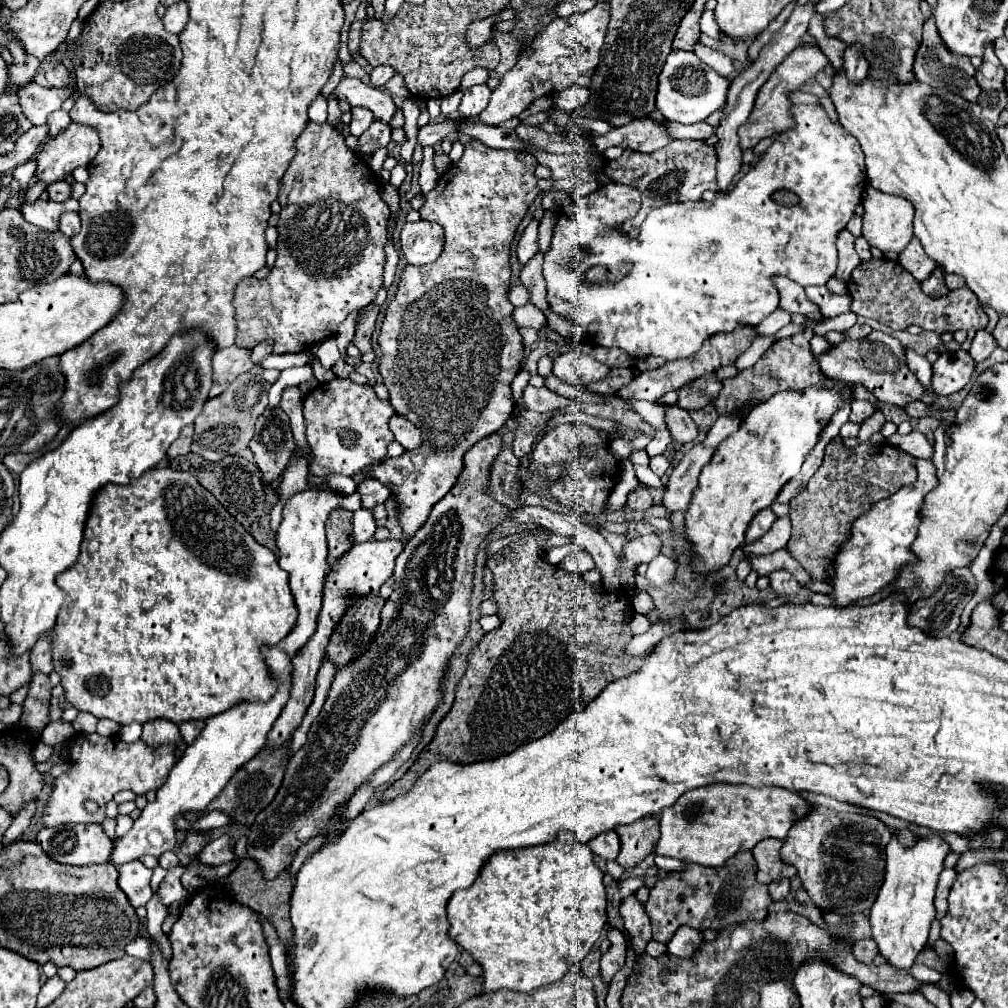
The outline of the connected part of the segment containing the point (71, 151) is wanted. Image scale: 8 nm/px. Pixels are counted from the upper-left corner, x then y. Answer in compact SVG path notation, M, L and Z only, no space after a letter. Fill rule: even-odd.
M72 123L64 133L44 143L42 151L36 155L38 167L34 177L46 187L56 181L64 181L76 167L88 165L98 151L98 133L92 127Z

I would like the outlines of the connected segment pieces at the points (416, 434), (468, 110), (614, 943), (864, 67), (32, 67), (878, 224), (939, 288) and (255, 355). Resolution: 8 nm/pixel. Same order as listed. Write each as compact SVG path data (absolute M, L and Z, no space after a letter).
M394 415L394 417L390 419L390 429L392 429L396 441L398 441L404 449L416 449L416 447L420 447L420 443L422 443L422 433L420 433L420 429L418 429L414 423L410 423L408 419L402 419L400 415Z
M474 85L474 87L466 89L464 99L462 99L460 107L458 107L460 115L462 117L476 117L476 115L480 115L486 109L486 105L488 105L490 93L492 91L488 89L488 85Z
M612 926L608 927L607 938L611 942L608 953L602 955L600 959L600 973L602 973L602 983L606 985L606 989L612 983L612 977L624 967L626 963L626 939L623 933Z
M848 47L844 53L844 67L846 67L846 77L850 83L862 83L868 77L868 63L862 55L860 47Z
M26 55L24 63L10 65L10 91L16 93L20 87L26 87L28 83L32 83L36 71L40 71L40 63L42 61L38 61L36 57Z
M870 185L864 189L862 205L864 205L862 235L870 243L870 247L878 247L880 251L894 251L894 253L904 251L904 247L914 237L914 231L912 231L914 207L908 201L904 201L904 197L882 193L882 191L878 191L878 189L870 187Z
M940 267L932 273L930 279L926 279L926 281L922 283L922 291L924 291L926 295L930 295L930 297L942 297L942 295L948 293L948 289L944 287L944 275L942 275L942 269L940 269Z
M264 341L264 343L260 343L260 345L256 345L256 347L252 349L252 361L254 361L256 365L260 365L270 353L272 353L272 345Z

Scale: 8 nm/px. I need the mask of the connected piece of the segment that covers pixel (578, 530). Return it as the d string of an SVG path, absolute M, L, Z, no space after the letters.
M490 435L476 443L468 455L464 455L464 471L460 473L460 479L456 481L456 487L448 495L444 495L434 507L428 517L428 521L416 531L416 535L406 543L404 551L396 559L394 567L394 593L388 597L384 609L382 609L382 623L380 629L372 641L372 647L356 659L356 663L350 663L342 671L336 673L328 699L320 711L320 715L314 719L308 743L290 759L284 783L280 785L280 791L276 793L276 799L260 811L256 821L252 823L250 835L248 835L248 855L256 859L256 863L262 867L264 877L272 879L280 871L288 869L292 863L292 857L296 849L304 843L308 843L312 837L316 837L320 831L324 831L324 825L332 817L332 813L352 795L362 783L366 783L376 769L380 769L386 761L392 759L392 755L410 741L412 733L420 727L422 719L438 707L442 701L442 669L446 667L446 661L452 657L454 649L462 643L462 639L468 633L470 627L470 593L472 593L472 573L474 573L474 559L478 545L484 541L484 537L496 527L498 521L504 517L512 517L516 521L534 521L536 525L548 527L550 531L558 535L570 535L574 541L582 543L584 549L592 555L596 569L602 573L602 585L610 591L618 591L622 587L620 579L620 559L618 553L610 547L610 543L604 539L604 535L582 521L578 515L572 513L554 513L544 507L520 507L516 511L510 511L490 497L486 497L486 477L488 469L498 455L502 447L502 439L498 435Z

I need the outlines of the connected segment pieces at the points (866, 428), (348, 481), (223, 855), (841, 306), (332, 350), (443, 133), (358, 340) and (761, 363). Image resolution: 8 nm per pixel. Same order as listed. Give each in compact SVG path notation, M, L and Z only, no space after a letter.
M876 411L872 417L868 417L868 419L862 423L862 427L860 427L860 435L858 435L858 441L860 441L860 443L866 443L866 441L870 439L872 433L876 433L876 431L880 431L880 429L884 427L884 423L886 423L884 413L882 413L882 411Z
M330 474L322 477L310 475L310 484L312 487L320 485L320 483L328 483L330 489L339 492L345 496L351 495L356 491L356 483L350 476L342 474Z
M228 833L218 837L216 841L208 843L200 853L200 861L204 865L210 865L210 867L228 863L232 859L234 859L234 845L232 845L232 837Z
M808 285L806 287L808 299L816 303L824 317L836 317L841 313L852 311L852 298L850 295L834 295L824 285Z
M334 337L318 343L312 351L316 353L316 357L318 357L318 361L324 369L332 369L334 363L340 359L340 351L338 351L338 345L336 345Z
M424 125L424 127L420 127L420 131L416 135L416 143L422 147L436 145L444 137L448 137L452 131L454 131L454 127L448 127L448 125Z
M372 307L372 309L368 309L368 311L360 317L360 321L357 323L353 343L362 353L372 351L370 339L372 339L372 331L374 331L376 317L378 317L378 307Z
M806 329L798 335L786 337L776 341L760 359L754 367L740 371L734 379L726 379L724 381L724 389L720 391L716 403L716 409L720 415L724 413L732 413L734 409L742 409L746 403L762 403L766 399L770 399L774 393L784 391L784 389L804 389L810 385L816 385L822 381L822 371L820 367L816 367L816 359L810 353L810 339L812 339L814 331Z

